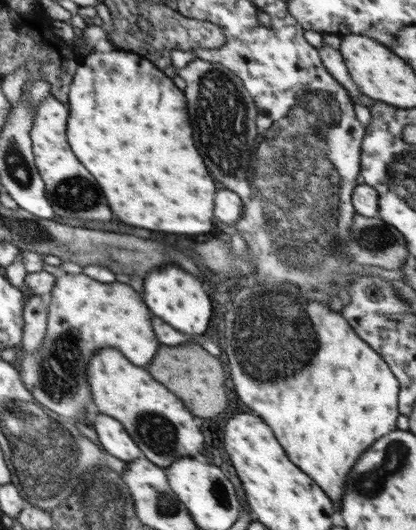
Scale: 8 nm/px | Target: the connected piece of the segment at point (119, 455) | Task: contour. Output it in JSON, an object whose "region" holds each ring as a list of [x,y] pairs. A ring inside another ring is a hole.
{"region":[[[97,412],[93,420],[95,423],[93,428],[98,433],[99,441],[107,453],[124,462],[143,457],[139,446],[131,439],[120,421]]]}

